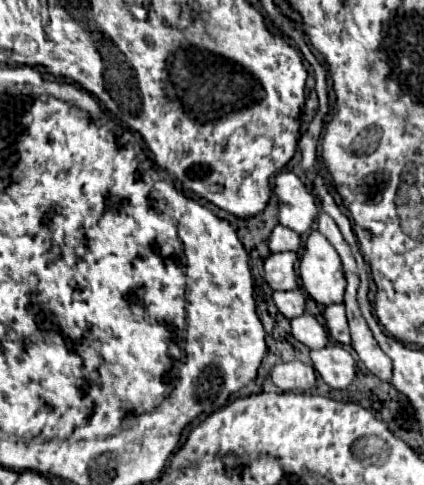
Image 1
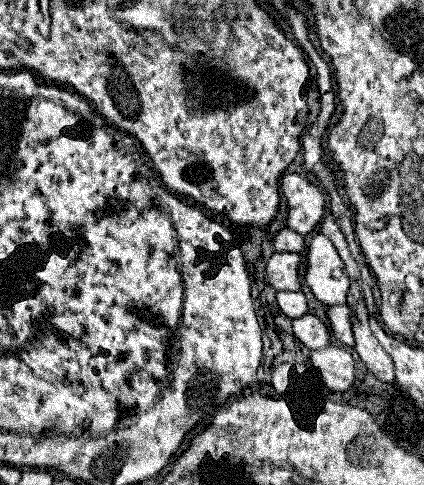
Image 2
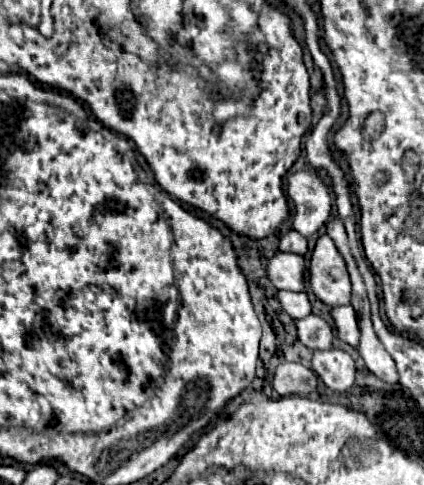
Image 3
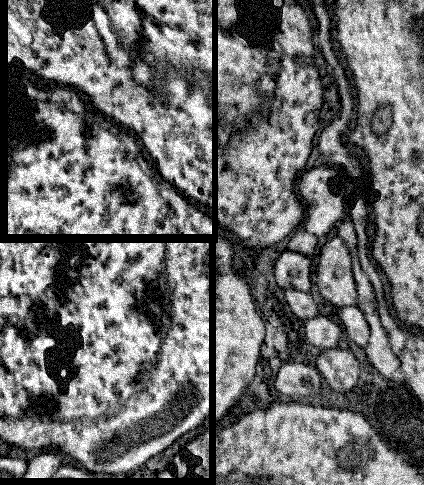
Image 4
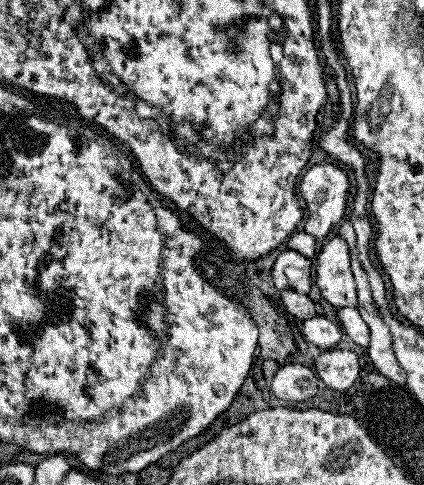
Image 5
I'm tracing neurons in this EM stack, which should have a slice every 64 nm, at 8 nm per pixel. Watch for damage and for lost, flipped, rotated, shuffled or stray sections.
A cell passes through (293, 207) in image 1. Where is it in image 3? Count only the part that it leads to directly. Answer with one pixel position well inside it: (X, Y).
(313, 202)

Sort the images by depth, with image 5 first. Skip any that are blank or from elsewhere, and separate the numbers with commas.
5, 4, 3, 2, 1

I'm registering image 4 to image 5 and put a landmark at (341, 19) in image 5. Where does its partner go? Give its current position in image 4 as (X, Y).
(347, 19)

